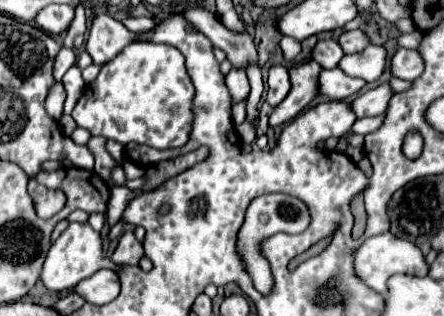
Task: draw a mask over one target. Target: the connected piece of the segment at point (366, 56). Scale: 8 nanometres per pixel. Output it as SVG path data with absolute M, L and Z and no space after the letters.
M369 45L365 51L355 55L345 55L339 63L339 67L351 75L361 77L365 81L377 81L387 65L387 51L383 45Z

